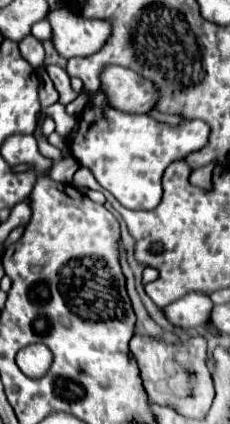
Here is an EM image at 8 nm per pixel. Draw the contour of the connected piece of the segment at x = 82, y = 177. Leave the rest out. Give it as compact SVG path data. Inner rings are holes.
M78 167L78 171L74 173L72 183L78 185L78 187L90 187L90 189L102 191L102 187L98 187L98 181L94 179L94 175L92 175L92 171L88 167Z

